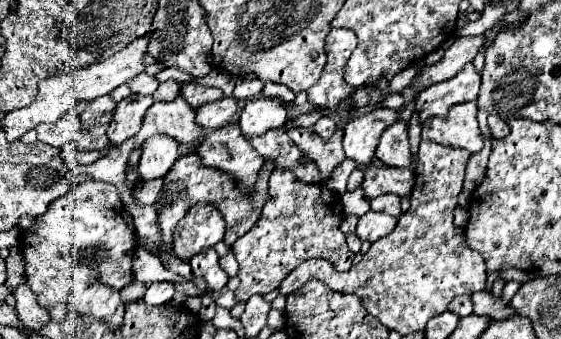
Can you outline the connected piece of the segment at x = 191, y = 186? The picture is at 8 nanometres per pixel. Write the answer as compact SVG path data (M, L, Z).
M189 153L189 155L179 157L175 161L175 165L169 169L169 173L163 177L163 191L159 193L159 201L157 201L163 241L167 245L171 245L173 243L173 229L179 223L179 219L187 213L187 209L191 205L195 205L197 201L207 201L207 203L213 203L223 213L225 223L227 223L225 245L231 247L259 219L261 209L267 201L267 185L269 185L269 175L273 173L273 169L275 169L275 165L271 165L271 161L265 161L263 169L259 171L259 181L255 185L255 193L249 199L247 193L243 193L243 189L239 189L239 185L235 185L235 181L231 181L231 177L227 177L227 173L219 173L219 169L203 167L197 153Z

